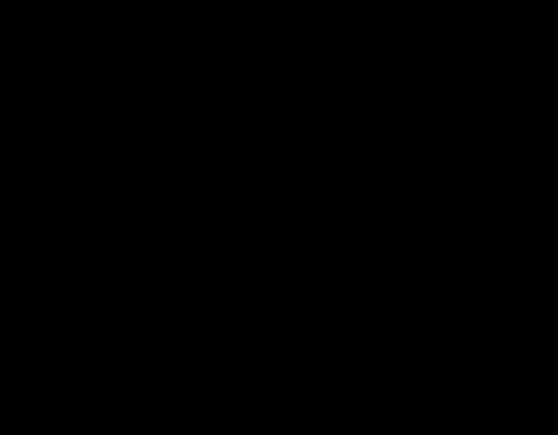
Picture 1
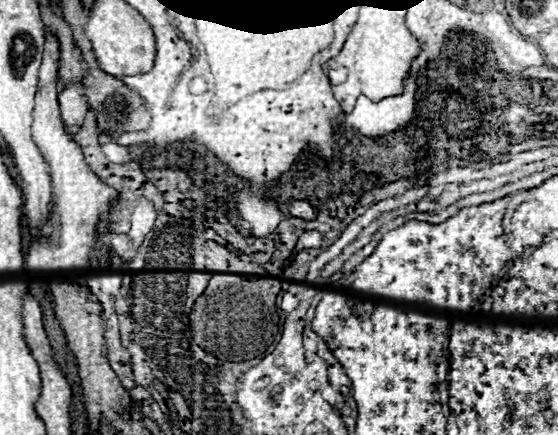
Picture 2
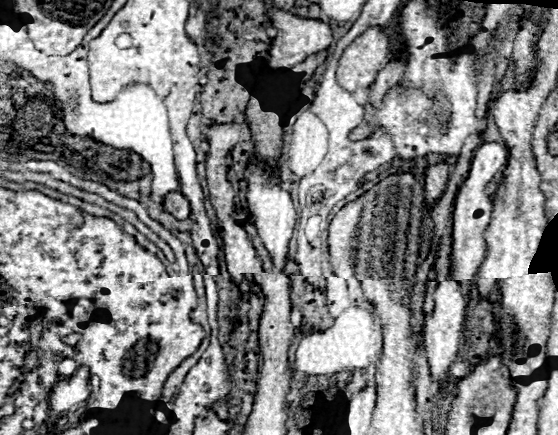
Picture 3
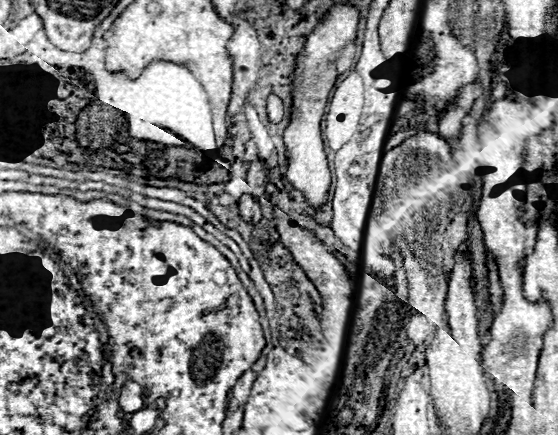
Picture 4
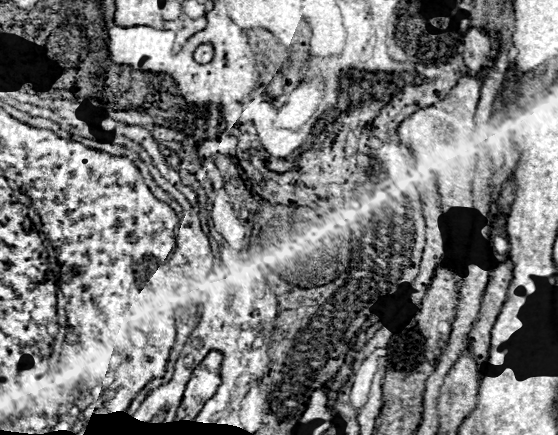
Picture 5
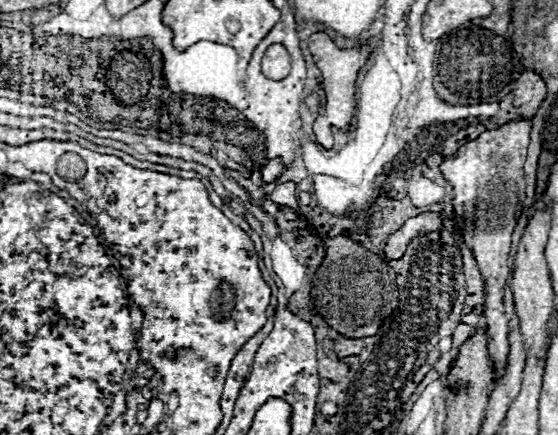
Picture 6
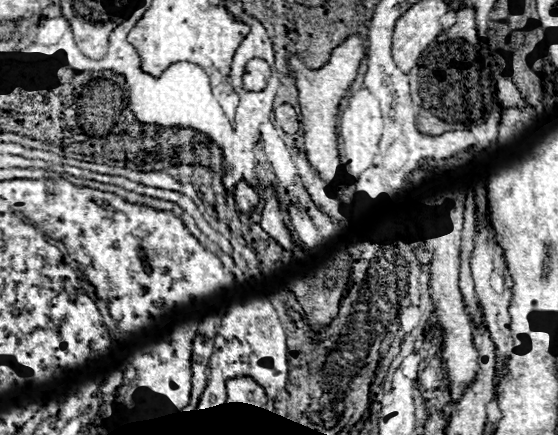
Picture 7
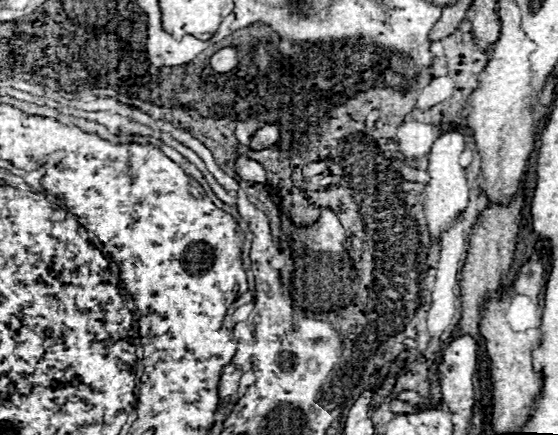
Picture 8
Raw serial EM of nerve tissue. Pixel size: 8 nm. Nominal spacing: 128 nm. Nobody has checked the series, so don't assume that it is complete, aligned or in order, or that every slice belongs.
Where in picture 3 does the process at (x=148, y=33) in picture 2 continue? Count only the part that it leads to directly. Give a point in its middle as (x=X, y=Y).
(x=358, y=67)

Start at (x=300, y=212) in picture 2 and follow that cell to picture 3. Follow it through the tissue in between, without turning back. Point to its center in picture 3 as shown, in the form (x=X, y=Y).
(x=175, y=203)

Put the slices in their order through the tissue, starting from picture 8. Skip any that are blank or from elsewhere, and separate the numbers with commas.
8, 2, 5, 6, 7, 4, 3

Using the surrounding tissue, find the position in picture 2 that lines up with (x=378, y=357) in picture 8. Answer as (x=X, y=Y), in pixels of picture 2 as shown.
(x=179, y=392)

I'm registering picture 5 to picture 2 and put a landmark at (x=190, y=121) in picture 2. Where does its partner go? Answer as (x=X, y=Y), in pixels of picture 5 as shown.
(x=356, y=31)

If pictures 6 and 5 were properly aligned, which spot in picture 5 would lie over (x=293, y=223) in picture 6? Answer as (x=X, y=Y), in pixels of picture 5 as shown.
(x=234, y=180)

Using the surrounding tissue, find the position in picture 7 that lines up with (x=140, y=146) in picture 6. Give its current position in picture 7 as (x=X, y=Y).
(x=118, y=168)

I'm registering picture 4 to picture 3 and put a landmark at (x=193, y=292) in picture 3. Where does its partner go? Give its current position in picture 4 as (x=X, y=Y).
(x=245, y=304)

